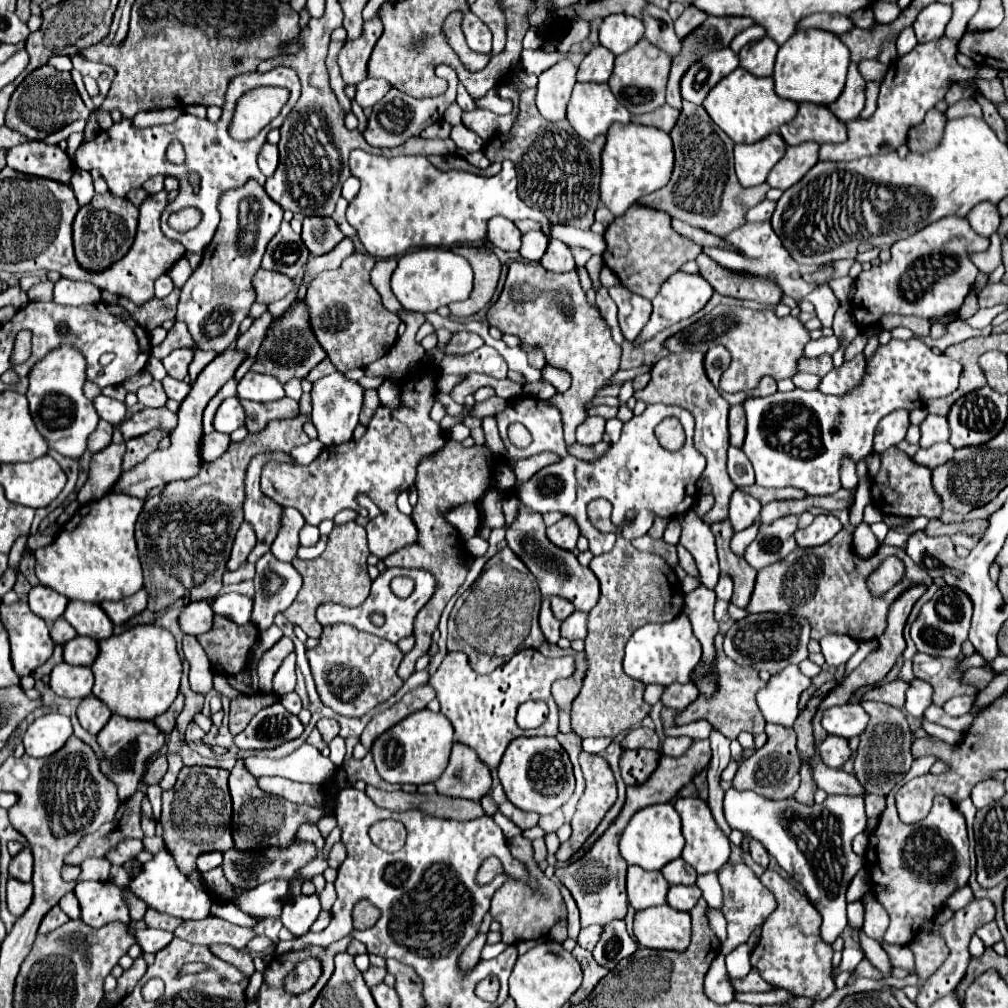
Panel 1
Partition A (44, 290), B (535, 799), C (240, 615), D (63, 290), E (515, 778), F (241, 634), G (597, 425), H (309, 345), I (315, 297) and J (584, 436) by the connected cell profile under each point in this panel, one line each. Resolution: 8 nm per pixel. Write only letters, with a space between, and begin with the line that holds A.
A
B E
C
D
F
G J
H
I

